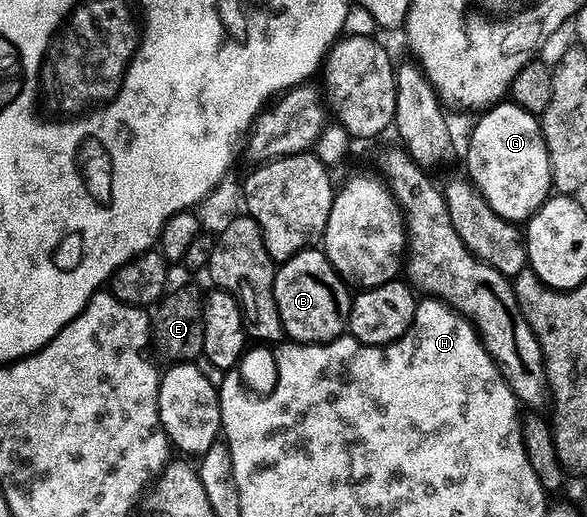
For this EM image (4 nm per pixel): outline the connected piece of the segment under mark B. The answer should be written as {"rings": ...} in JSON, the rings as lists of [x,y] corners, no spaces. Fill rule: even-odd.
{"rings":[[[309,248],[290,256],[285,262],[279,263],[274,276],[274,304],[278,304],[278,316],[284,325],[285,335],[291,341],[305,344],[332,342],[345,333],[348,324],[348,313],[352,307],[353,295],[348,283],[343,282],[338,272],[330,264],[323,249]]]}

